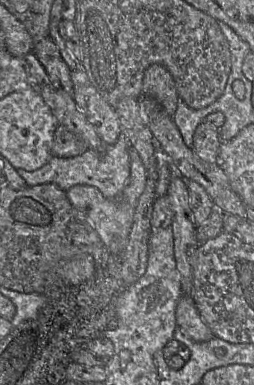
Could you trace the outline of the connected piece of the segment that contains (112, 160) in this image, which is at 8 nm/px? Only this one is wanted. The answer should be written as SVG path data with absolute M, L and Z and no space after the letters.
M120 126L119 138L113 145L106 146L104 152L86 149L82 154L71 158L51 157L35 171L17 169L17 172L27 186L53 183L67 191L76 185L88 185L98 189L105 198L114 198L123 190L130 176L130 147L130 142L121 133Z

